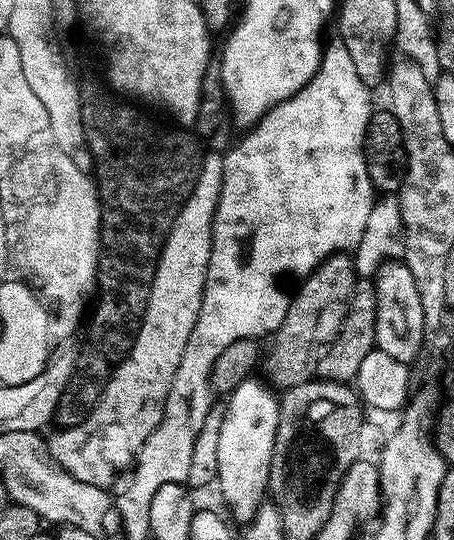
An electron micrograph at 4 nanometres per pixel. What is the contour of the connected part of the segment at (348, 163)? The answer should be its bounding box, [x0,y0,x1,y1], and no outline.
[133,40,377,490]

